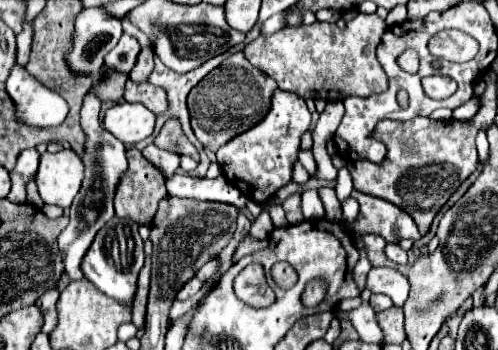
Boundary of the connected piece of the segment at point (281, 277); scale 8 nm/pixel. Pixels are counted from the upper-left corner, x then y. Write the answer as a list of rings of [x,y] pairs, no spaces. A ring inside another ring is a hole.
[[[280,262],[280,264],[274,264],[272,268],[272,278],[278,282],[278,286],[282,288],[290,288],[296,284],[296,272],[292,266],[288,266],[286,262]]]

